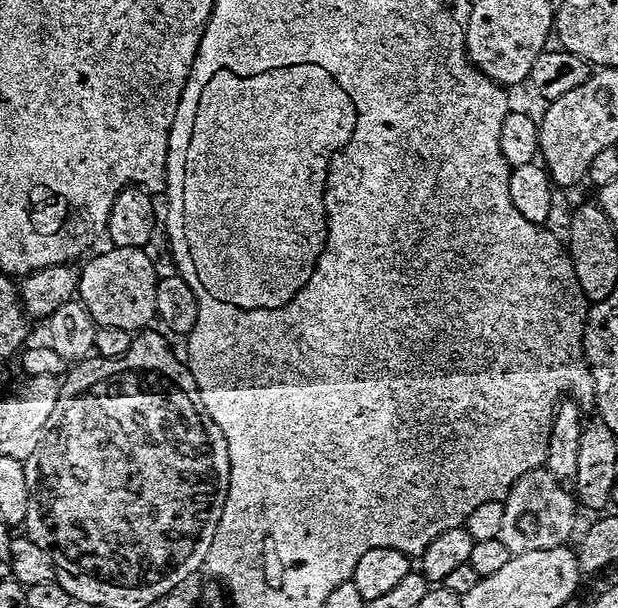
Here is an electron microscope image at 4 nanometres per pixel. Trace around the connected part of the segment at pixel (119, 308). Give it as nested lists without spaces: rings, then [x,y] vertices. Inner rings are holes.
[[[111,247],[106,250],[100,255],[92,254],[86,260],[88,263],[82,264],[78,302],[83,304],[84,309],[90,313],[91,320],[100,328],[112,327],[130,333],[142,332],[150,324],[147,322],[155,319],[155,267],[144,248]]]

